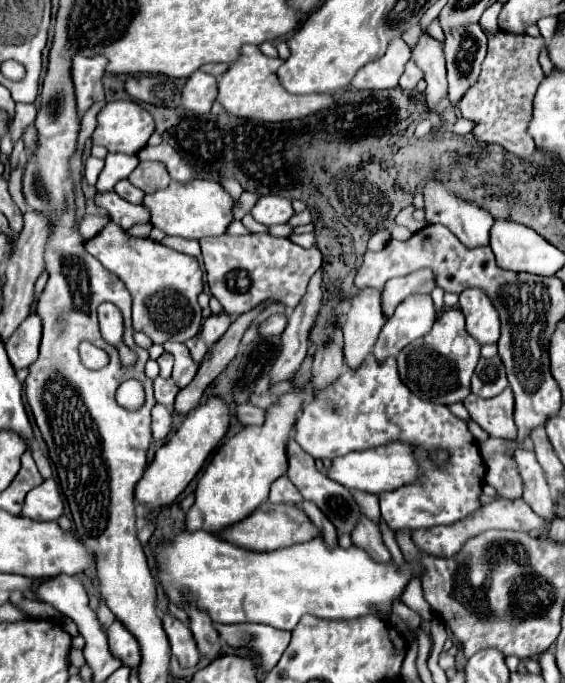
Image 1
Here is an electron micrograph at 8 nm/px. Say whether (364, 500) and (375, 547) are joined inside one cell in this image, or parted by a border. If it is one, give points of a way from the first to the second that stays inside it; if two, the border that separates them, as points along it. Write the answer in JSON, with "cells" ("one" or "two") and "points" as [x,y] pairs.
{"cells":"two","points":[[363,516],[370,518],[370,521],[373,521],[377,526],[379,526]]}

